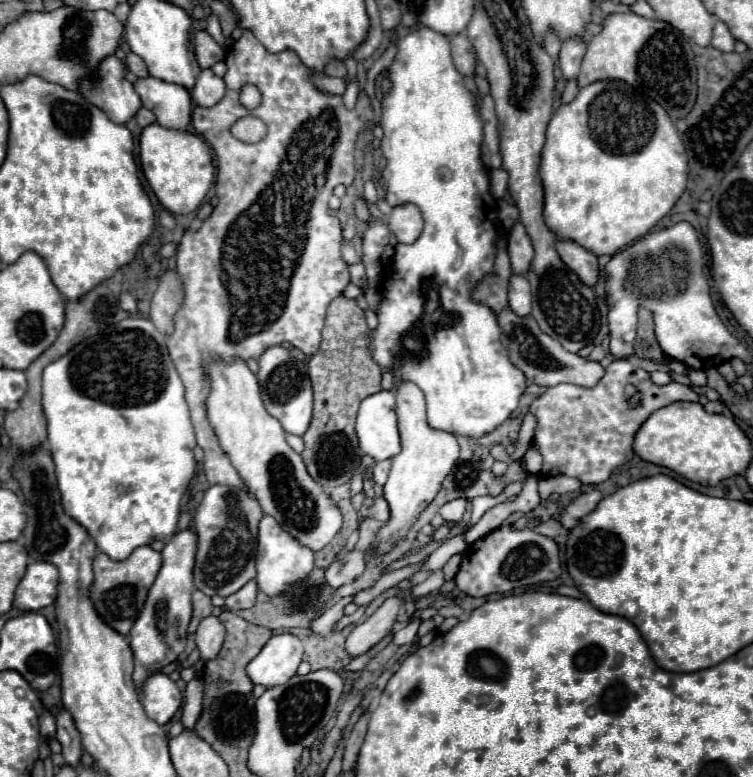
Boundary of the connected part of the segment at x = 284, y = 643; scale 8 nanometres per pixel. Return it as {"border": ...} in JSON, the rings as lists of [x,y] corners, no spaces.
{"border":[[[290,633],[272,635],[262,651],[248,663],[246,673],[254,685],[266,689],[288,683],[302,661],[304,647],[298,637]]]}

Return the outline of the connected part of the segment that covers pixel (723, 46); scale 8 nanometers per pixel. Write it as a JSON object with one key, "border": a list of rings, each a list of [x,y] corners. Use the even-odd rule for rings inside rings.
{"border":[[[718,21],[714,27],[714,35],[712,35],[712,47],[716,47],[718,51],[734,51],[734,37],[730,35],[728,27]]]}

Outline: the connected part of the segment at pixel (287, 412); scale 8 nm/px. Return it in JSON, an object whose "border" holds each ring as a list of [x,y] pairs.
{"border":[[[284,347],[266,349],[258,363],[260,363],[258,383],[262,387],[262,399],[268,413],[280,421],[286,433],[304,435],[312,419],[312,387],[310,387],[306,363],[292,359],[288,349]]]}

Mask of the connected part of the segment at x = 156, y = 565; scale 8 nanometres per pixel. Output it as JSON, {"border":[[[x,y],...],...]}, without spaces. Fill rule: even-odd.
{"border":[[[138,547],[124,561],[114,561],[106,553],[98,553],[94,559],[94,583],[90,587],[90,597],[102,615],[102,619],[122,635],[128,635],[132,623],[140,615],[148,589],[152,587],[162,565],[162,553],[152,547]]]}

